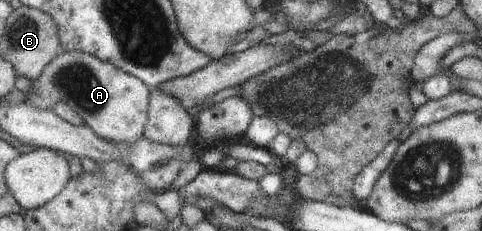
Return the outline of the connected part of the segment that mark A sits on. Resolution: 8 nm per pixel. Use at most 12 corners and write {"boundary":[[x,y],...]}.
{"boundary":[[79,51],[30,80],[24,103],[63,101],[104,141],[142,134],[150,90]]}

